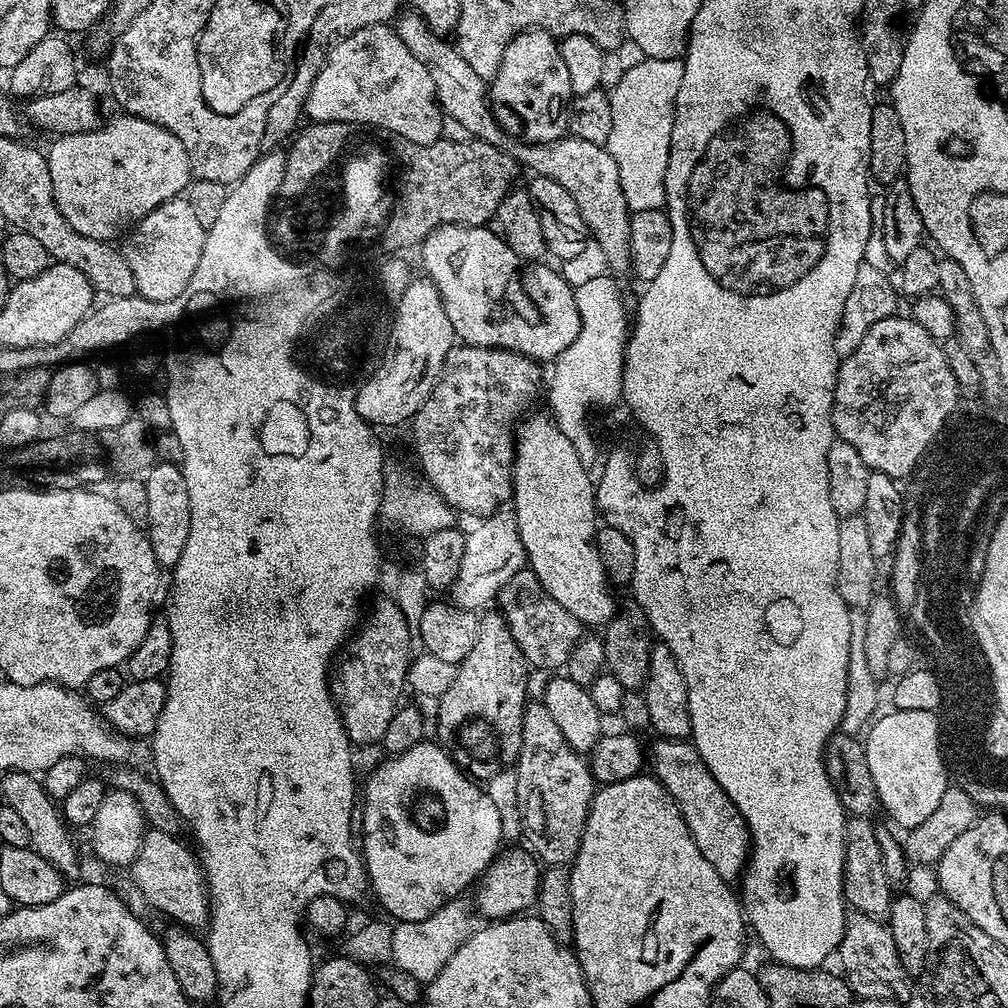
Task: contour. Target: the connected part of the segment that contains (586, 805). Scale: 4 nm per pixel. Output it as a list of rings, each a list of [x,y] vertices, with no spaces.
[[[532,702],[524,710],[524,729],[522,730],[522,746],[520,758],[514,765],[518,778],[518,814],[520,815],[520,831],[523,839],[528,839],[527,847],[534,853],[535,859],[544,866],[568,866],[575,860],[582,834],[586,830],[586,818],[592,805],[592,798],[598,791],[596,779],[592,777],[589,761],[581,753],[576,752],[566,742],[562,730],[554,722],[550,710],[542,702]]]

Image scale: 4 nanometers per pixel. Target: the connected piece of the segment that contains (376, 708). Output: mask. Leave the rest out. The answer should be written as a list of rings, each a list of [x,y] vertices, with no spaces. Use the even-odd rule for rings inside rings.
[[[388,598],[373,606],[362,627],[347,641],[346,651],[339,657],[340,665],[339,660],[335,665],[330,687],[353,745],[379,745],[386,734],[386,726],[390,726],[390,718],[394,718],[396,709],[401,707],[400,695],[406,692],[408,678],[410,633],[408,622],[395,599]]]

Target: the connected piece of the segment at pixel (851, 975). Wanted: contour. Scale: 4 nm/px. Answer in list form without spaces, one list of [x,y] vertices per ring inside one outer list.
[[[852,910],[845,915],[844,933],[838,949],[842,975],[861,1000],[907,1001],[910,977],[905,972],[894,938],[879,919]]]

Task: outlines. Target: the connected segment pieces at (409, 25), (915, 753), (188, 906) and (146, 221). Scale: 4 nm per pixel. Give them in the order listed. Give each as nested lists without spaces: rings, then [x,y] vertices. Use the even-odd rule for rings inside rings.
[[[415,14],[403,16],[401,15],[395,21],[394,27],[402,38],[402,42],[406,42],[406,50],[410,50],[410,54],[414,54],[414,58],[418,58],[418,62],[422,62],[422,66],[426,66],[426,70],[430,74],[430,82],[434,82],[436,87],[436,102],[440,106],[441,113],[444,116],[457,119],[459,123],[466,126],[472,138],[487,144],[493,144],[495,148],[504,149],[516,161],[517,165],[520,165],[523,169],[524,167],[529,168],[529,173],[554,178],[554,182],[566,186],[566,190],[570,190],[570,196],[574,198],[574,202],[578,202],[578,208],[586,222],[589,233],[596,242],[601,244],[602,251],[606,254],[609,269],[612,272],[625,271],[627,273],[632,266],[630,242],[628,241],[632,213],[628,211],[626,194],[622,192],[622,182],[618,178],[618,162],[614,162],[614,158],[608,153],[607,147],[594,142],[582,142],[582,138],[571,134],[565,134],[549,144],[529,144],[516,138],[510,138],[507,132],[500,129],[500,124],[492,113],[489,85],[482,78],[478,78],[478,73],[467,64],[466,58],[462,58],[459,50],[449,43],[445,37],[439,36],[434,30],[430,30],[430,26],[421,16]]]
[[[888,710],[882,716],[873,719],[863,737],[864,753],[870,766],[870,774],[874,778],[880,808],[888,811],[889,818],[901,830],[907,830],[918,826],[918,822],[926,822],[926,818],[930,818],[930,814],[937,808],[944,791],[950,787],[950,773],[942,751],[941,717],[936,712],[926,710]]]
[[[157,828],[145,831],[144,845],[141,846],[140,853],[136,855],[136,861],[130,866],[130,873],[132,872],[132,880],[136,883],[135,891],[144,895],[144,901],[149,909],[157,908],[162,915],[172,919],[169,921],[175,922],[177,925],[200,930],[207,925],[210,915],[208,885],[204,882],[204,869],[200,867],[197,853],[191,847],[188,849],[182,841],[180,836],[162,834],[162,830]]]
[[[183,195],[162,202],[146,214],[123,237],[122,251],[130,274],[134,274],[137,293],[154,302],[170,302],[186,290],[198,261],[202,259],[205,228],[194,214],[190,202]]]

